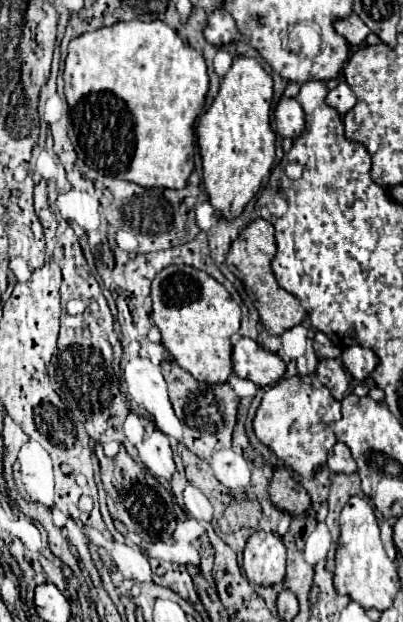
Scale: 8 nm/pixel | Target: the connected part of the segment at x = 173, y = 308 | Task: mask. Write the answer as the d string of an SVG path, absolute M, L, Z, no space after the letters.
M167 266L151 284L151 318L161 332L161 344L175 362L199 382L225 384L231 376L231 336L239 330L241 308L213 276L193 266Z

